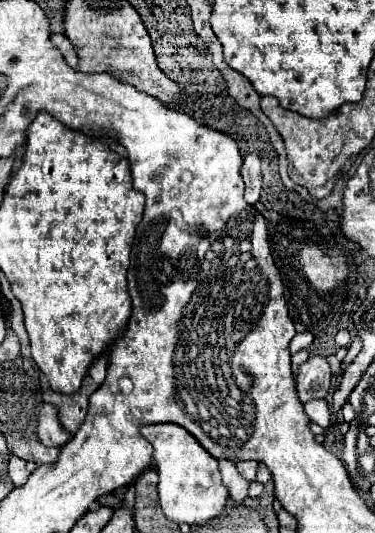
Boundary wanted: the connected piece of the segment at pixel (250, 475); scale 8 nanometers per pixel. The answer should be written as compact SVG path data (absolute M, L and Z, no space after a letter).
M238 461L238 463L236 463L236 469L238 469L248 481L254 481L254 479L256 479L258 463L256 463L256 461Z

